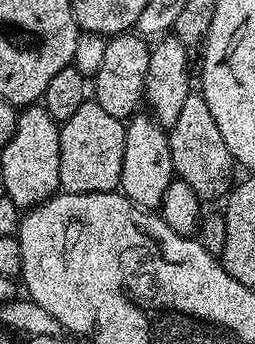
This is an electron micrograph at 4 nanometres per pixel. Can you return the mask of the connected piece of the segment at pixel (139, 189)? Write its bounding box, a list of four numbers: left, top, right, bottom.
[118,112,176,211]

